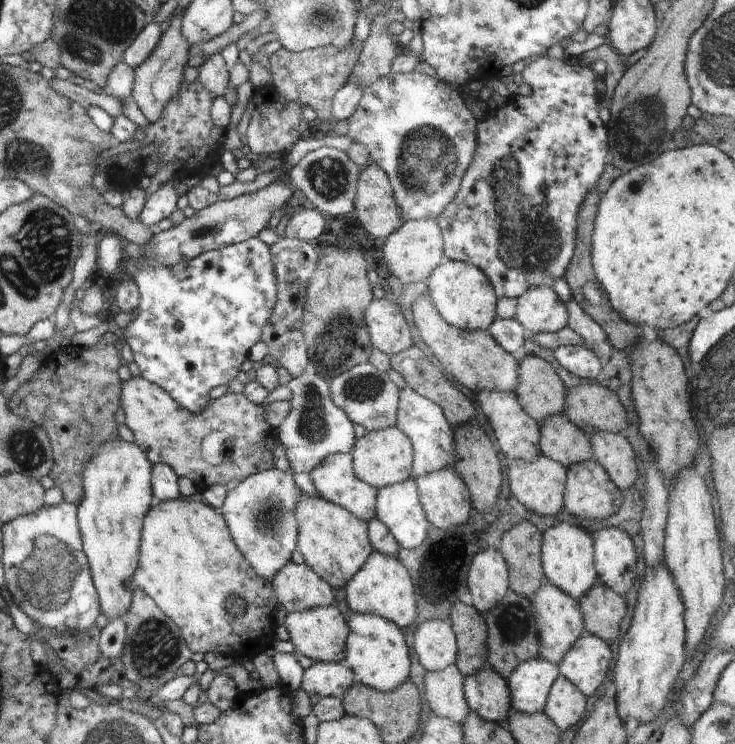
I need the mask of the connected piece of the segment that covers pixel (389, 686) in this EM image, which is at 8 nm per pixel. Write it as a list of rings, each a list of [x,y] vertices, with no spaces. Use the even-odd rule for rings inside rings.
[[[354,612],[347,626],[345,664],[353,671],[356,683],[378,691],[394,691],[409,679],[410,645],[396,624],[379,615]]]

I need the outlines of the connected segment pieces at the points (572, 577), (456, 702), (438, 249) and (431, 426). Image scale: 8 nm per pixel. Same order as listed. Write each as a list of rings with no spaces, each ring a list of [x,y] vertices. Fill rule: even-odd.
[[[558,524],[548,528],[541,538],[541,566],[543,567],[544,580],[549,581],[559,590],[579,600],[588,593],[598,576],[594,569],[593,538],[582,526]]]
[[[455,664],[424,676],[426,702],[434,715],[463,724],[471,712],[463,690],[464,677]]]
[[[433,219],[404,221],[401,228],[386,238],[379,253],[380,260],[386,263],[390,273],[404,285],[422,282],[430,277],[444,257],[441,229]]]
[[[407,385],[399,390],[399,408],[395,425],[404,432],[413,447],[412,478],[455,466],[455,428],[446,421],[443,411],[434,403],[411,390]]]

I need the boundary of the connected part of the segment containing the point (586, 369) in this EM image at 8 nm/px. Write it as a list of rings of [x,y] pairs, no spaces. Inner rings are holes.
[[[563,345],[554,350],[554,357],[562,368],[587,379],[595,378],[603,368],[602,360],[596,353],[586,347],[577,345]]]

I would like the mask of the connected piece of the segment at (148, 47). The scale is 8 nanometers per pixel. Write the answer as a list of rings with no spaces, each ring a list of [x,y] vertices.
[[[148,22],[132,44],[126,48],[123,53],[123,63],[136,69],[154,52],[162,36],[163,32],[160,29],[160,24]]]

